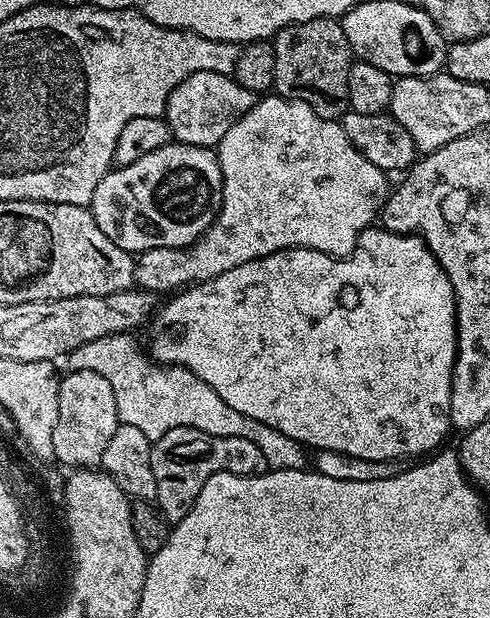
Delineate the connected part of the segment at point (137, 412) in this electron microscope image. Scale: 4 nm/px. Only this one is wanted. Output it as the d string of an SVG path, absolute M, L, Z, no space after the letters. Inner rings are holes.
M131 333L106 335L73 349L65 356L67 371L79 371L84 367L93 373L101 373L101 377L109 381L113 388L113 398L117 400L120 423L134 425L152 441L165 437L169 429L182 427L192 427L213 437L245 437L245 441L253 441L253 445L261 449L272 471L302 471L308 466L309 455L303 444L285 437L285 433L277 433L277 429L261 421L245 417L245 413L237 413L237 409L225 405L225 401L221 401L221 397L217 397L217 393L213 393L213 389L209 389L209 385L205 385L205 381L201 381L201 377L189 369L160 365L144 352L143 356L135 337Z

